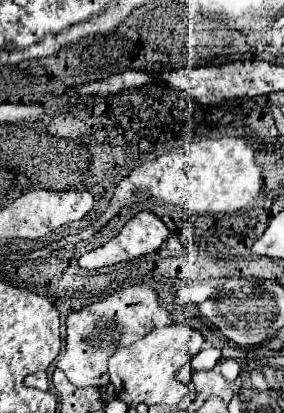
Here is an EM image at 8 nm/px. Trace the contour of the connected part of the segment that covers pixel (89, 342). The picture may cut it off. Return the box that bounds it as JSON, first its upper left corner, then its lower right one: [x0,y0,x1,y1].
[57,285,171,387]

